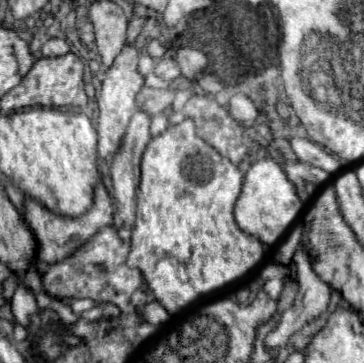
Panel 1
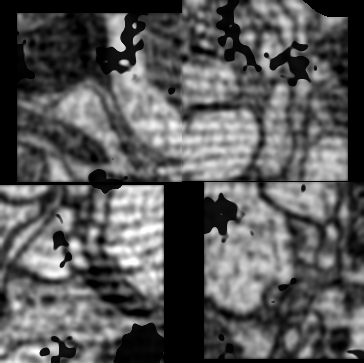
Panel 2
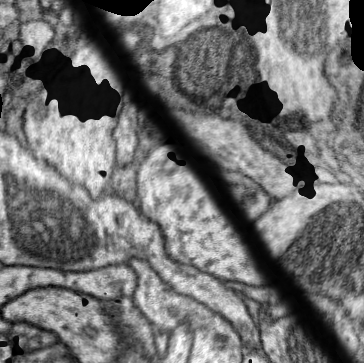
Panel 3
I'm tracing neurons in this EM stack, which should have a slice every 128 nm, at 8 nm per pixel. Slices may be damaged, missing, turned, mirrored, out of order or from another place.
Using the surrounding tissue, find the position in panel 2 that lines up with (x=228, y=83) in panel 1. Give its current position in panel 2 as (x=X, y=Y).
(x=51, y=89)

